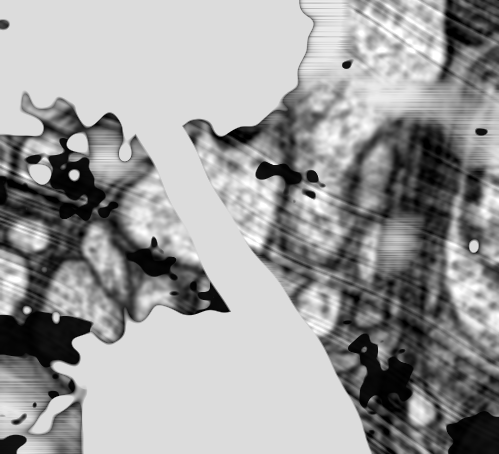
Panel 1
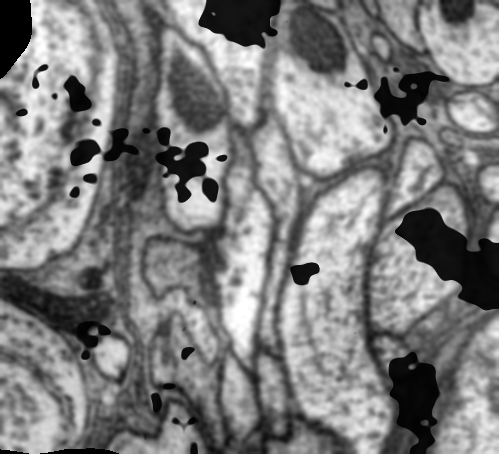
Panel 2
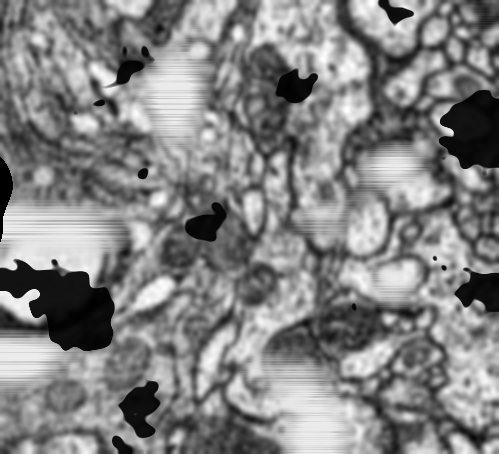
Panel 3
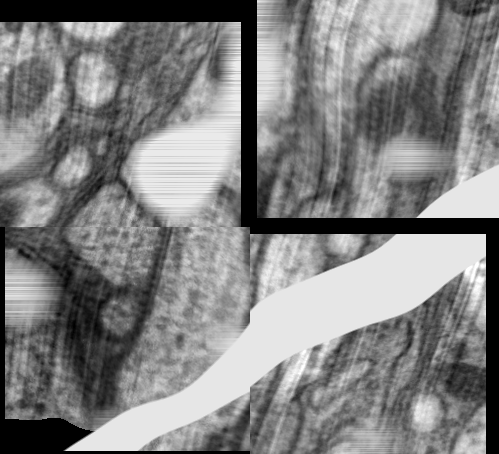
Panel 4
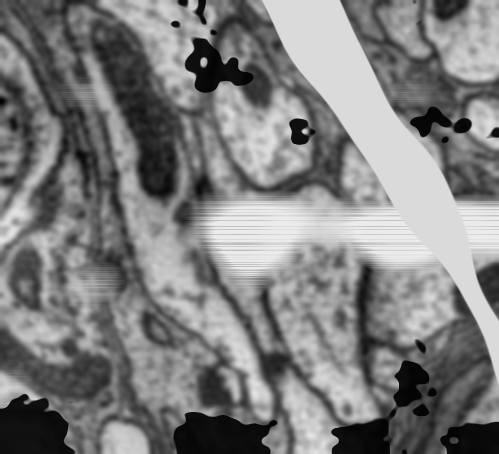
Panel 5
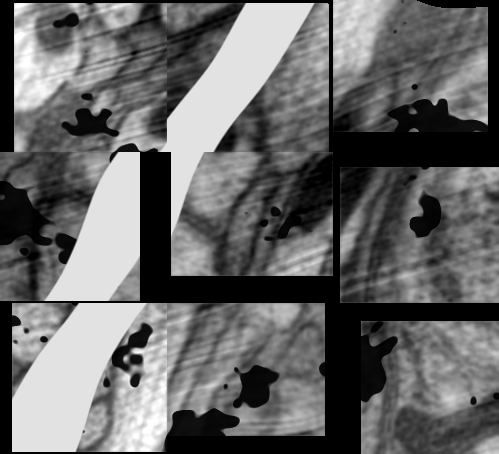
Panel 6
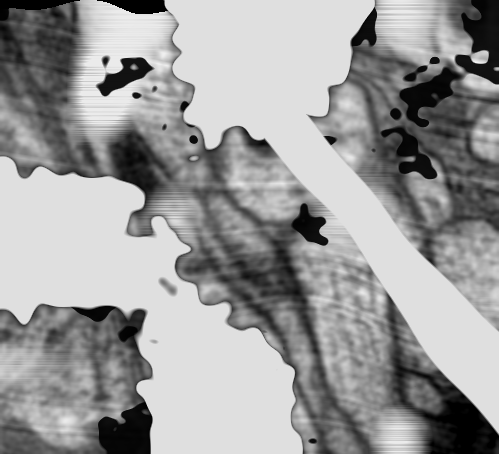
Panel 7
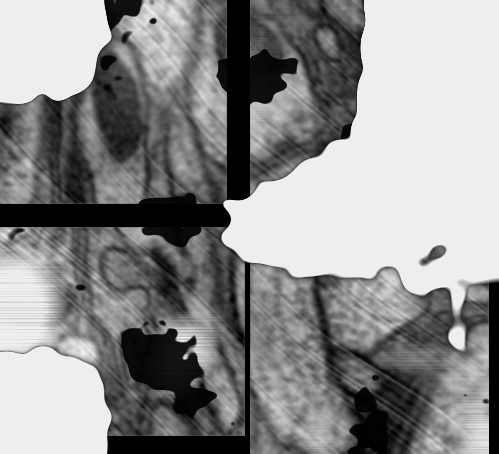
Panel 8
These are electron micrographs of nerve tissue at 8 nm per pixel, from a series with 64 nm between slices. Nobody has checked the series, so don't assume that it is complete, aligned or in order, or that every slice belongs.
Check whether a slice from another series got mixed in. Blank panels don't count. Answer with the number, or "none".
3

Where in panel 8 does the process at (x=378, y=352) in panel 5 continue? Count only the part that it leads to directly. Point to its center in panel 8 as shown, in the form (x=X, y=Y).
(x=358, y=377)

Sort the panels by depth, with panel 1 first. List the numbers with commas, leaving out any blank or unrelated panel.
1, 4, 2, 8, 6, 7, 5

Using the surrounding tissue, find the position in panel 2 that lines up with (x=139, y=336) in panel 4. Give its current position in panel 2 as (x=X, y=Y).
(x=379, y=377)

